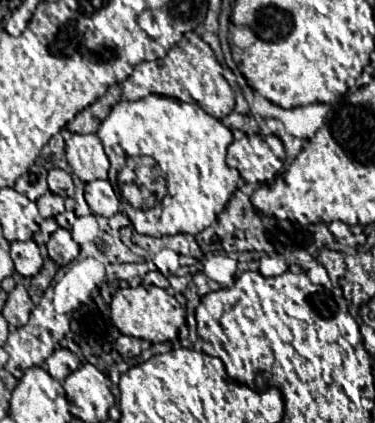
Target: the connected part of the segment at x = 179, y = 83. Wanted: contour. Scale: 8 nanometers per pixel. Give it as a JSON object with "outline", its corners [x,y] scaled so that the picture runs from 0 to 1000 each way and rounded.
{"outline":[[[499,76],[477,104],[467,104],[440,137],[408,147],[376,147],[355,175],[328,199],[333,236],[376,236],[397,222],[456,227],[483,241],[525,241],[557,274],[600,279],[627,255],[627,227],[616,203],[589,175],[589,151],[579,147],[563,109],[541,99],[520,76]]]}

